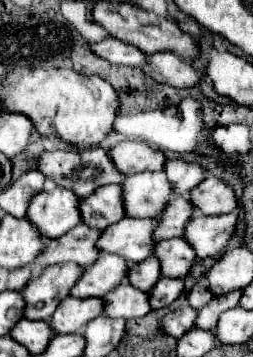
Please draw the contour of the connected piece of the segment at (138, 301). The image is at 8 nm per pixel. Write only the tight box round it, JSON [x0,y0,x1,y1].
[102,281,150,319]

